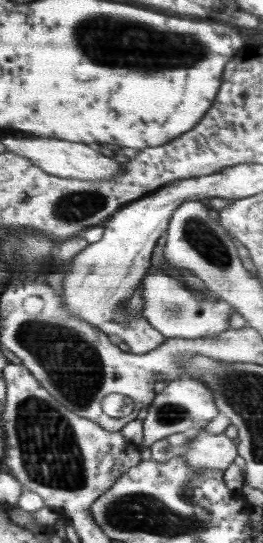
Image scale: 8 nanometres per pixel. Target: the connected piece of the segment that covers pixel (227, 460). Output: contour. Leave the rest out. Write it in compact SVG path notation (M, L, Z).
M203 429L193 432L192 440L180 451L192 469L204 467L225 471L237 456L233 439L224 433L210 434Z

